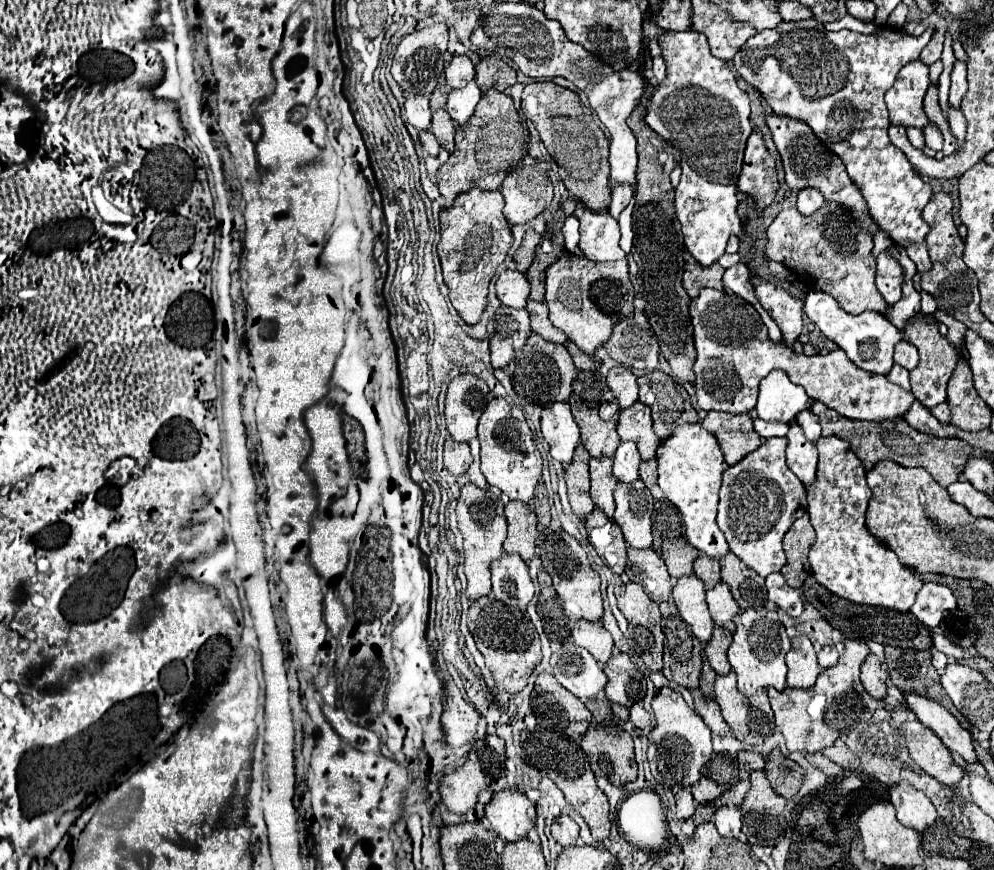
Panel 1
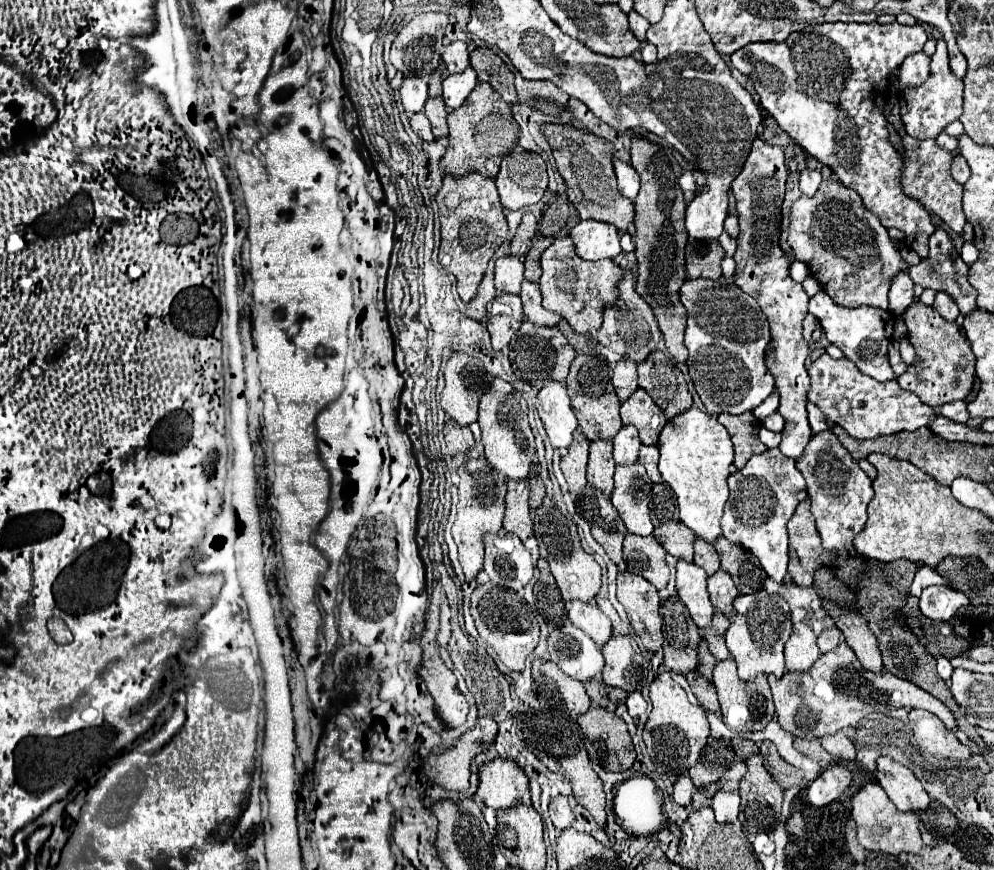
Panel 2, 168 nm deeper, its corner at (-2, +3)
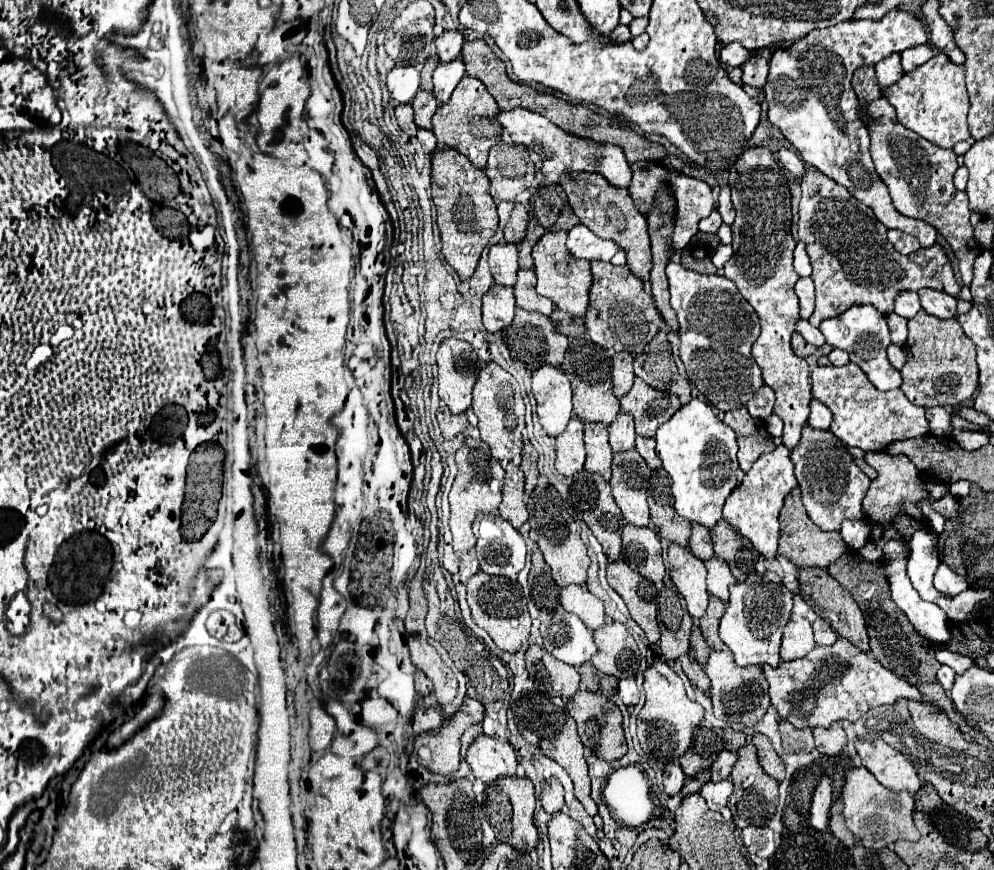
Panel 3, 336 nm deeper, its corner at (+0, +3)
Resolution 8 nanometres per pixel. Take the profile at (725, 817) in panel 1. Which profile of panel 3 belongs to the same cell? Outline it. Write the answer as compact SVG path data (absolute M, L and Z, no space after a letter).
M709 781L701 787L701 795L707 801L711 811L723 811L727 807L727 797L733 791L731 781Z

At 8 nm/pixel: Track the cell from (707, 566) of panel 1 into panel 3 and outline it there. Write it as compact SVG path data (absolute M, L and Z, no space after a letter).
M693 525L689 547L691 547L693 555L703 559L703 561L707 561L715 555L713 553L713 543L711 543L711 537L709 537L709 529L703 529L703 525Z

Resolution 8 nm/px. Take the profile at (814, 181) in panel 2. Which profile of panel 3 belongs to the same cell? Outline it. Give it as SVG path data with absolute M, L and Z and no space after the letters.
M781 147L781 149L777 151L777 159L779 159L779 163L781 163L787 171L791 171L795 177L803 177L805 167L803 167L803 161L799 159L799 155L797 155L795 151L789 151L787 147Z

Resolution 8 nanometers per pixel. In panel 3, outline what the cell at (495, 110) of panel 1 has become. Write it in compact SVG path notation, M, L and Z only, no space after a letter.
M463 77L459 85L455 87L451 101L437 107L433 115L433 133L437 137L437 147L443 149L445 145L453 147L461 155L465 155L469 161L473 161L475 167L483 169L487 163L487 153L491 145L501 141L501 125L497 123L499 107L495 105L495 99L489 95L485 85L475 77Z

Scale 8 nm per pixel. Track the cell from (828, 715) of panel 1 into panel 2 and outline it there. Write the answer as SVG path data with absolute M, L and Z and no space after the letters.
M845 641L839 643L835 651L821 655L815 661L815 665L805 673L785 673L781 679L769 675L767 679L771 685L779 725L793 737L821 739L845 727L855 727L859 719L867 717L869 713L885 713L903 707L907 711L911 709L931 711L945 723L949 731L957 729L951 709L931 693L919 689L913 683L909 683L909 689L877 689L877 685L873 685L873 679L867 677L869 673L861 667L853 649Z

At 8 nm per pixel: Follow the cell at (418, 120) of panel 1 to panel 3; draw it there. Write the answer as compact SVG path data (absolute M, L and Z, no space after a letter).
M395 65L387 73L387 91L397 103L411 103L419 89L419 71L411 65Z

